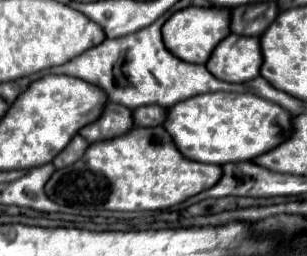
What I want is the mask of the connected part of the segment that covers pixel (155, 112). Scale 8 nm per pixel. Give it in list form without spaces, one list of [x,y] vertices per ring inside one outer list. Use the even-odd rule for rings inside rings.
[[[147,105],[147,107],[137,107],[133,111],[133,123],[137,127],[157,127],[163,121],[165,121],[165,107]]]

